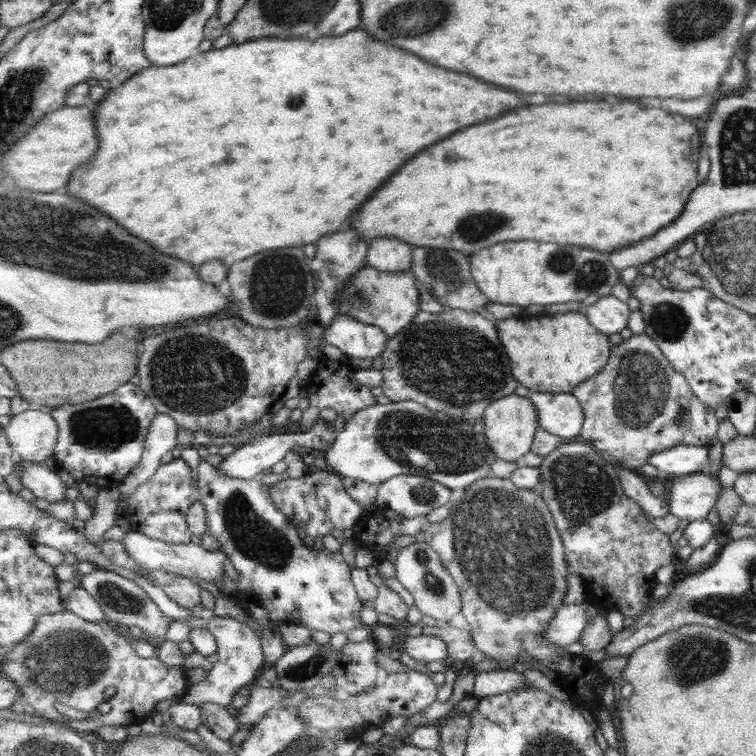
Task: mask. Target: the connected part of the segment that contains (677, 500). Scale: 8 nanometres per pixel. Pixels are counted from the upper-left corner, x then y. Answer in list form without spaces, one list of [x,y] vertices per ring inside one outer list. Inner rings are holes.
[[[693,473],[692,475],[683,475],[682,478],[673,476],[671,481],[671,489],[669,494],[666,494],[667,509],[666,512],[681,520],[693,522],[693,520],[703,520],[706,514],[715,506],[715,501],[719,497],[721,484],[715,476],[711,474]]]

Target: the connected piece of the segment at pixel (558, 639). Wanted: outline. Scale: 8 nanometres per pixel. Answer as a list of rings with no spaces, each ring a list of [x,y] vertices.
[[[567,604],[557,610],[557,616],[553,618],[549,628],[545,630],[545,639],[557,645],[575,644],[581,640],[585,626],[593,620],[593,616],[587,612],[584,604]]]

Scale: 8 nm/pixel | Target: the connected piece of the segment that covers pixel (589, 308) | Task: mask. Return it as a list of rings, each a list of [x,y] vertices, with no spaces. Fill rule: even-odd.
[[[615,296],[592,299],[582,307],[582,311],[590,319],[590,324],[603,334],[617,334],[626,328],[629,321],[630,309],[627,302]]]

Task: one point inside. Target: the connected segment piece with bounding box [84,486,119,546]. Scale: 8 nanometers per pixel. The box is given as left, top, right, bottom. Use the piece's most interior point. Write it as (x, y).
(107, 498)

